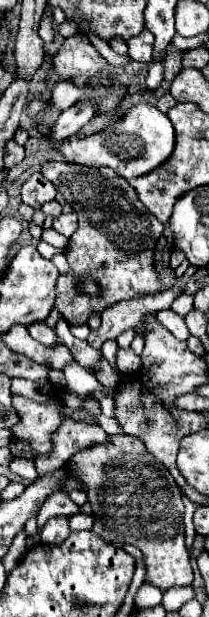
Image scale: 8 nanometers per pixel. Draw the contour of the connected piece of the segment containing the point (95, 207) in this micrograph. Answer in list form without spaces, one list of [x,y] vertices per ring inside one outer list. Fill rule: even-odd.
[[[46,162],[40,170],[54,186],[56,190],[62,194],[62,198],[72,206],[72,210],[78,214],[78,228],[72,234],[68,248],[66,248],[66,258],[72,266],[72,272],[68,276],[60,276],[58,284],[56,284],[56,308],[62,312],[62,316],[70,322],[70,324],[86,324],[88,316],[92,312],[102,312],[106,306],[112,306],[120,300],[128,300],[134,296],[146,296],[146,294],[154,294],[158,292],[158,272],[152,264],[152,254],[154,254],[154,246],[156,240],[162,236],[164,224],[158,222],[138,200],[134,188],[120,176],[116,176],[114,180],[108,180],[100,174],[98,168],[86,168],[86,166],[78,166],[78,164],[68,164],[68,162]],[[74,274],[90,274],[100,286],[102,286],[102,294],[98,298],[88,298],[84,294],[80,294],[76,290],[76,282],[74,282]]]

